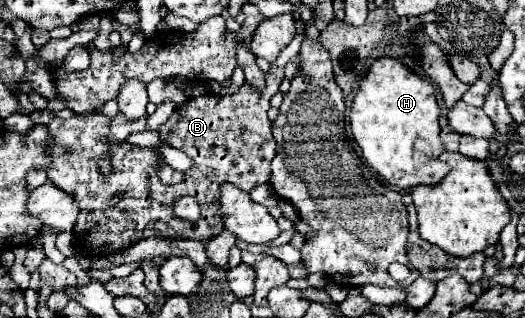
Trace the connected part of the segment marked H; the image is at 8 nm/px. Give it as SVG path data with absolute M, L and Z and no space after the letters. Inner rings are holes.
M380 57L362 77L350 109L350 127L366 163L382 177L400 189L416 185L434 185L450 171L440 163L438 155L444 151L438 137L440 109L436 105L434 85L412 73L400 59Z

